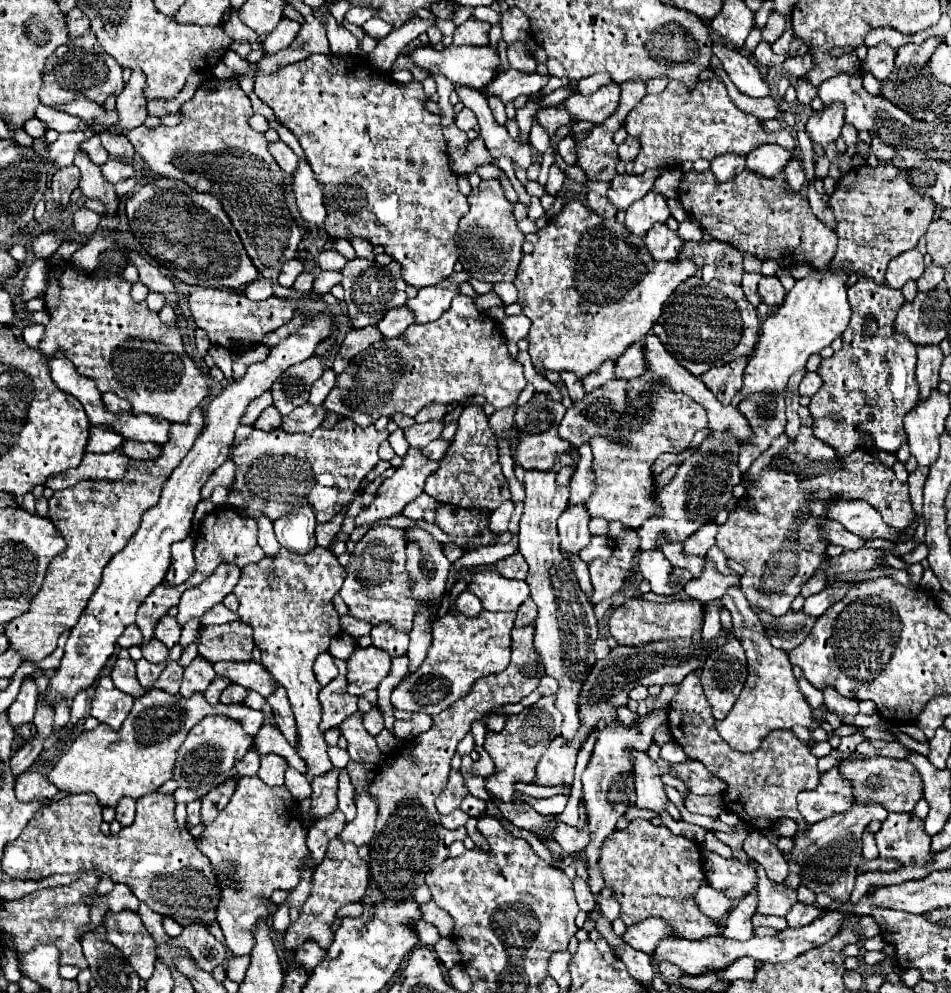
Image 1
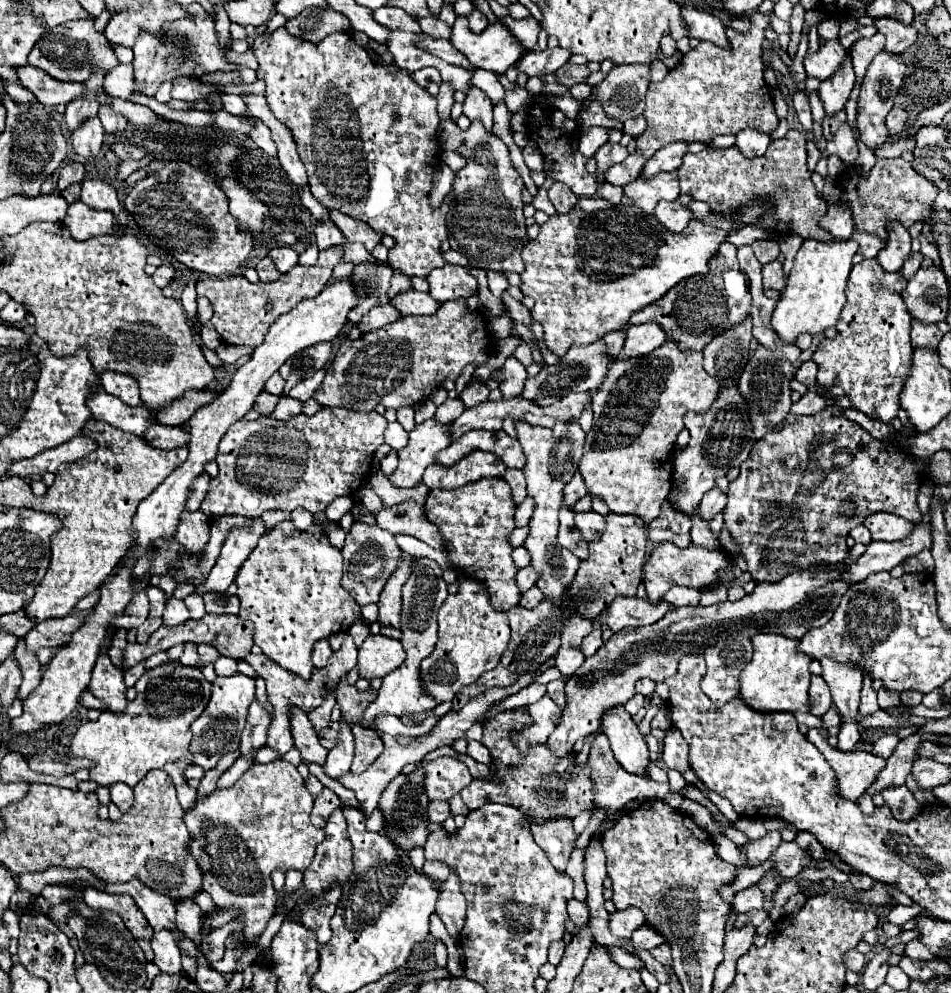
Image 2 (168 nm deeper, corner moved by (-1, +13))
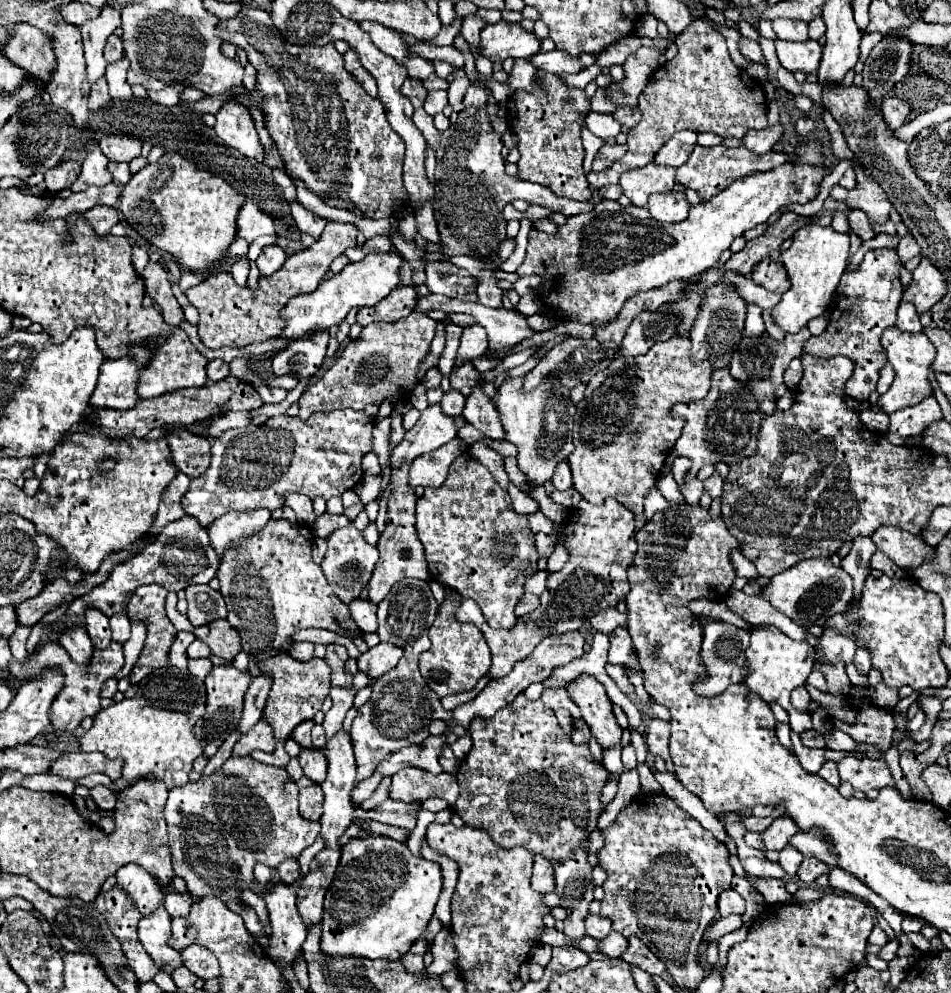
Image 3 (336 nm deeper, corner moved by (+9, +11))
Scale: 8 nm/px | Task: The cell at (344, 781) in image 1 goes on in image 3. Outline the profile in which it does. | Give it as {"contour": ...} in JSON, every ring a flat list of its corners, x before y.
{"contour":[[351,837,341,851,335,881,327,889,321,921,321,951,327,957,389,959,405,955,423,935,441,893,437,863,417,859,405,843,369,837]]}

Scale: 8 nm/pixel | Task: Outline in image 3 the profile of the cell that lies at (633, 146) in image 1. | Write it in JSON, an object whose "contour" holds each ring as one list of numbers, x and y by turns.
{"contour":[[617,109,615,113,613,113,613,117,625,127,625,129,633,129,637,123,639,123,639,119,641,119,641,113,639,113,639,109]]}

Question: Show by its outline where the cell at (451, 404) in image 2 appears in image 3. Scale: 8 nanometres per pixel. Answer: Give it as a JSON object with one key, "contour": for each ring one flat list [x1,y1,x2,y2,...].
{"contour":[[451,389,449,393,445,393,443,395,443,413,445,415,451,415,451,417,455,417,455,415,461,415,461,411,463,411,463,407,465,407,465,397,459,393,459,391,455,391,455,389]]}

